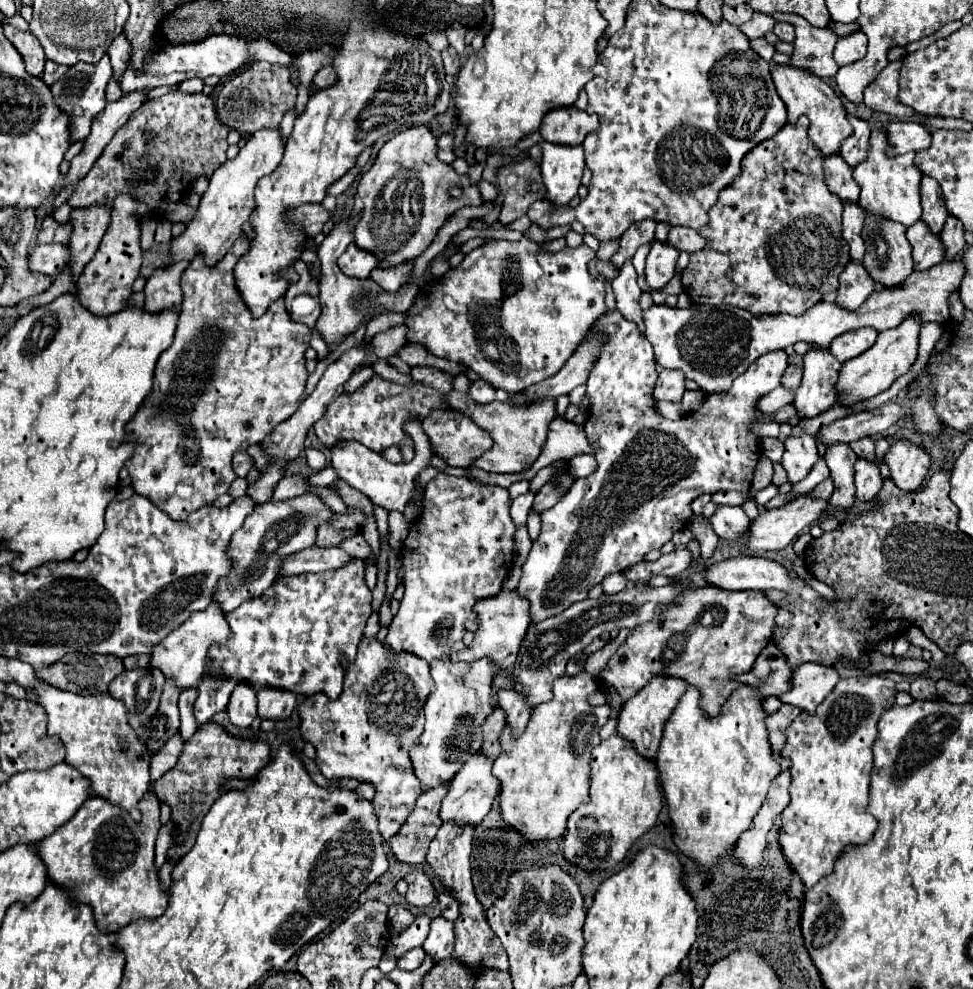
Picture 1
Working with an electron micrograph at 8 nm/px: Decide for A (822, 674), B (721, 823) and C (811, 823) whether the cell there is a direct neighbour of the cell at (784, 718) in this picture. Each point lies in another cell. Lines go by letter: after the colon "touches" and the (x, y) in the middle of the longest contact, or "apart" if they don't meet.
A: touches (792, 705)
B: touches (768, 737)
C: touches (787, 730)

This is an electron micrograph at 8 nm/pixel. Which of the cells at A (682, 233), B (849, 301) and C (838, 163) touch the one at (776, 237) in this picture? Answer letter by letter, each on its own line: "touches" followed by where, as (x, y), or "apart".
A: touches (703, 246)
B: touches (841, 273)
C: touches (827, 182)

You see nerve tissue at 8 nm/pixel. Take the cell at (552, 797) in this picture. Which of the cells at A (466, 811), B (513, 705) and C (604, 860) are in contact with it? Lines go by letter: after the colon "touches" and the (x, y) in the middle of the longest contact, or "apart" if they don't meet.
A: touches (496, 778)
B: touches (525, 726)
C: touches (588, 789)

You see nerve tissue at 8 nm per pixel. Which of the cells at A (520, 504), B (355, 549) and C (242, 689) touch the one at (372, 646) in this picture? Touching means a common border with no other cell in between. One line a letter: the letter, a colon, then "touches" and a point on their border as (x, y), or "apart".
A: apart
B: apart
C: apart

